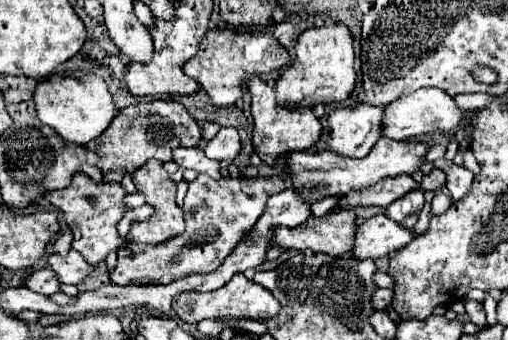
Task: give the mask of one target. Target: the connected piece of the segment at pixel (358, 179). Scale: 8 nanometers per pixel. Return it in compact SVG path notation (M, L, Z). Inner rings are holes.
M382 136L374 148L370 150L370 156L364 158L350 158L350 156L340 156L336 152L324 150L324 152L292 152L288 158L290 162L290 174L292 174L292 186L300 188L304 196L310 202L322 200L326 196L336 196L336 194L346 194L356 188L372 186L378 180L386 176L398 176L398 174L412 174L420 170L422 162L426 160L428 150L432 148L430 142L426 140L390 140ZM310 188L316 188L316 192L308 192Z

